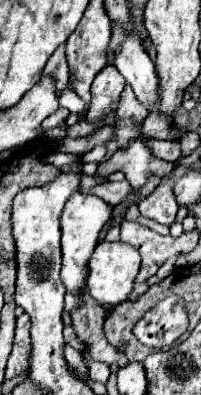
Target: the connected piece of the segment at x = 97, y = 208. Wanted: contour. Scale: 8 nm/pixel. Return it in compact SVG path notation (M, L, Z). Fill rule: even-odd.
M76 192L66 202L62 216L60 216L60 232L62 232L62 282L66 284L68 292L74 296L80 294L82 284L86 284L86 262L96 248L96 240L104 224L112 216L112 206L102 202L98 196L86 196Z

